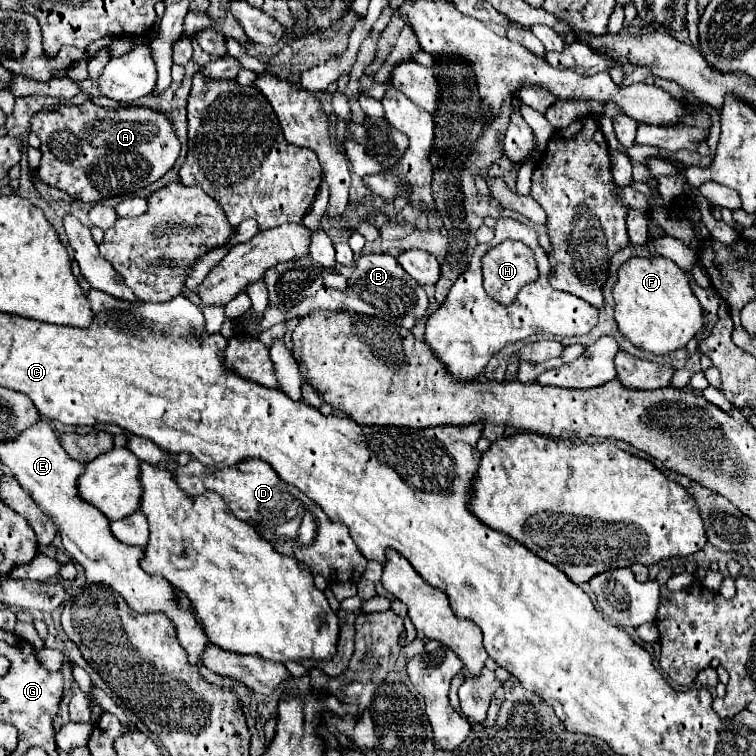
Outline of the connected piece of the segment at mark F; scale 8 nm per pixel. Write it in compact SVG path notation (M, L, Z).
M629 258L617 272L613 286L615 322L619 332L637 348L669 354L687 346L703 326L703 310L693 296L685 272L669 258Z

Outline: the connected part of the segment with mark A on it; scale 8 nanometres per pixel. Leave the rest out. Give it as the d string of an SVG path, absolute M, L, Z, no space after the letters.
M93 102L81 106L61 106L57 112L39 112L31 118L33 132L41 138L41 166L39 178L45 184L57 186L69 196L83 202L97 202L111 196L127 196L141 188L147 188L159 180L175 164L181 144L177 140L173 122L151 108L129 108L129 110L107 110Z

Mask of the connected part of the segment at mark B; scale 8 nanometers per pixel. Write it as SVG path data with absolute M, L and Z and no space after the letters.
M367 254L367 256L359 256L355 260L355 270L351 274L351 278L347 280L347 288L343 292L335 290L335 288L325 288L321 286L315 296L305 298L301 302L297 302L291 310L281 314L281 322L297 318L297 316L305 316L309 312L315 310L351 310L351 312L361 312L361 314L369 314L369 316L377 316L381 320L393 322L401 328L411 330L415 326L417 320L421 320L425 316L429 302L427 302L427 294L423 290L423 286L417 280L411 280L411 276L407 276L403 272L403 268L399 268L399 262L389 256L389 254Z

